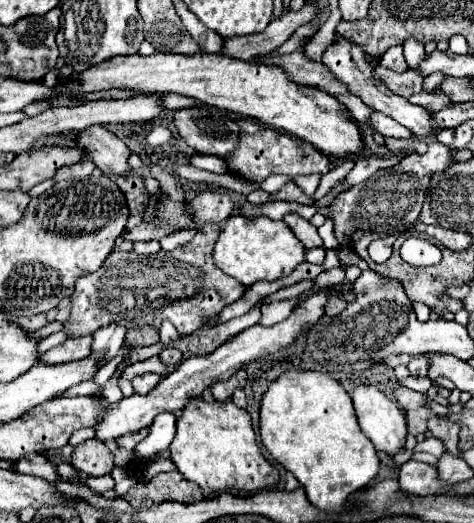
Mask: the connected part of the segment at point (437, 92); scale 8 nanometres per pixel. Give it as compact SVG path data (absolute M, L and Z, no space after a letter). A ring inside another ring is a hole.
M435 88L429 92L423 90L421 94L413 94L413 96L409 96L409 102L419 104L419 106L427 108L429 112L441 112L441 110L453 106L453 100L441 88Z

